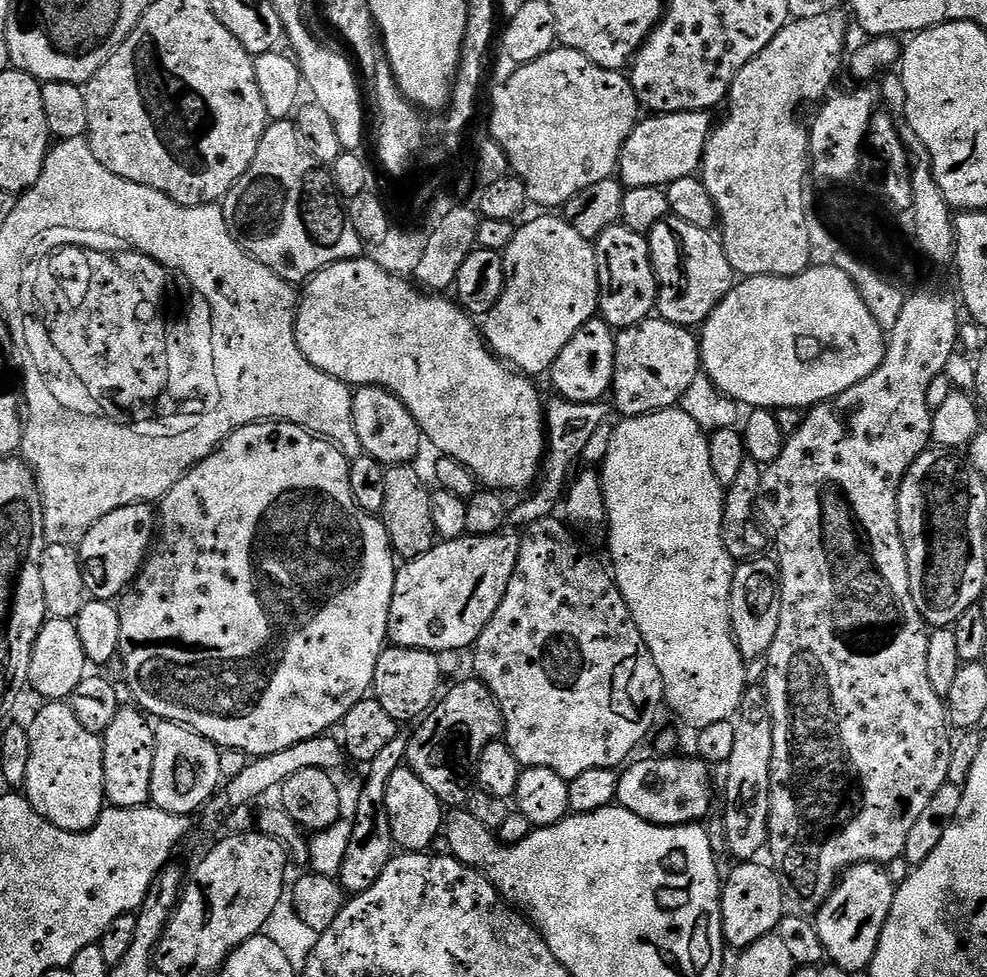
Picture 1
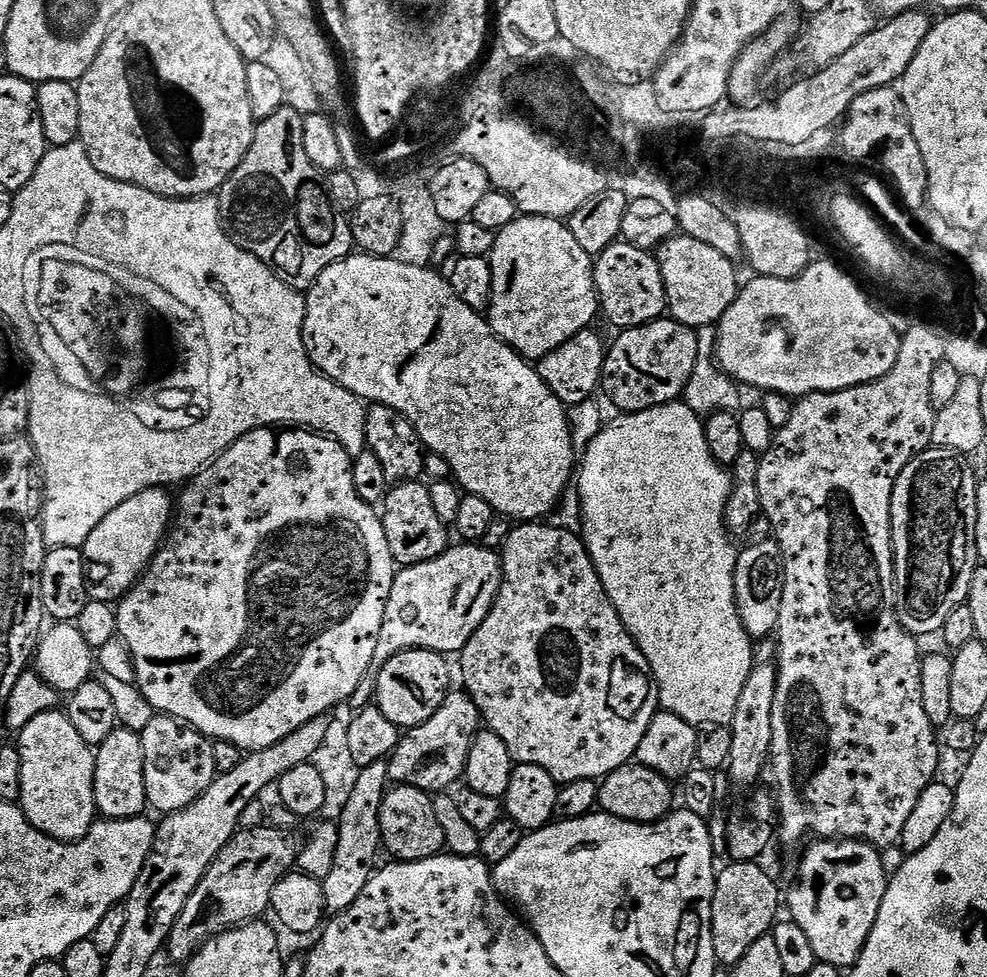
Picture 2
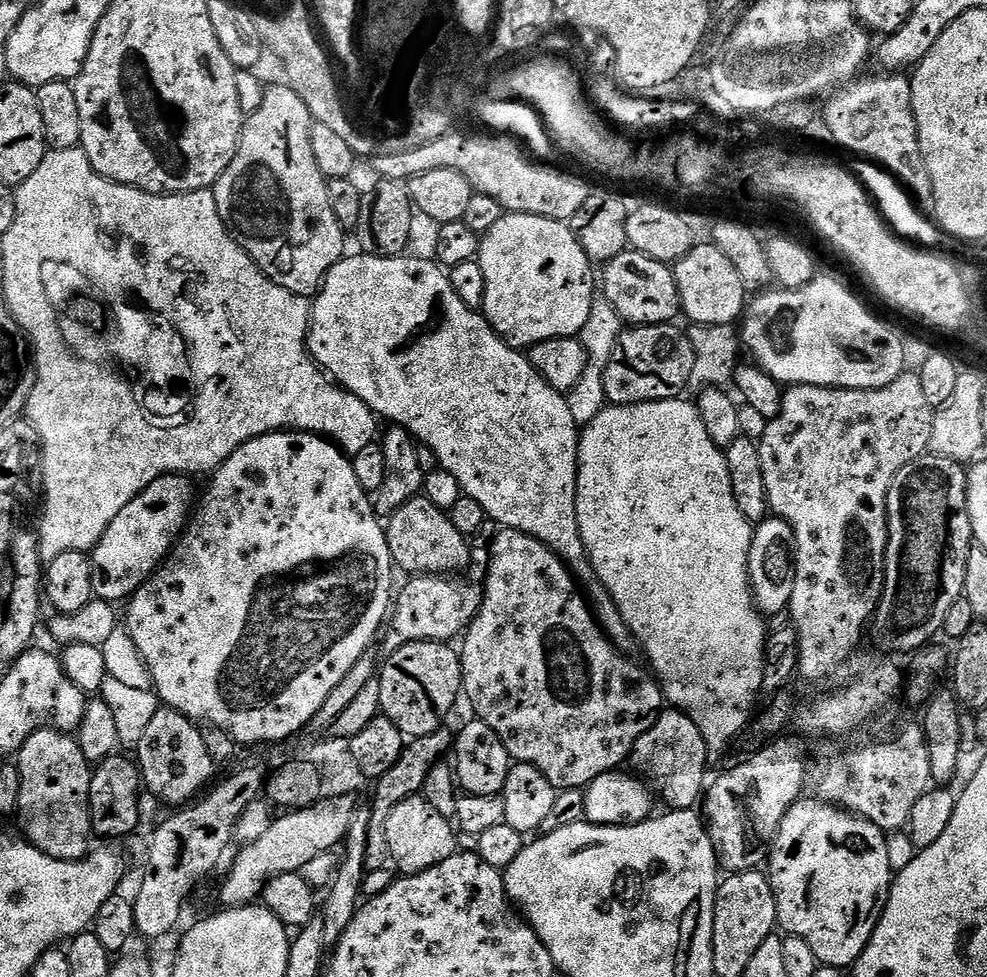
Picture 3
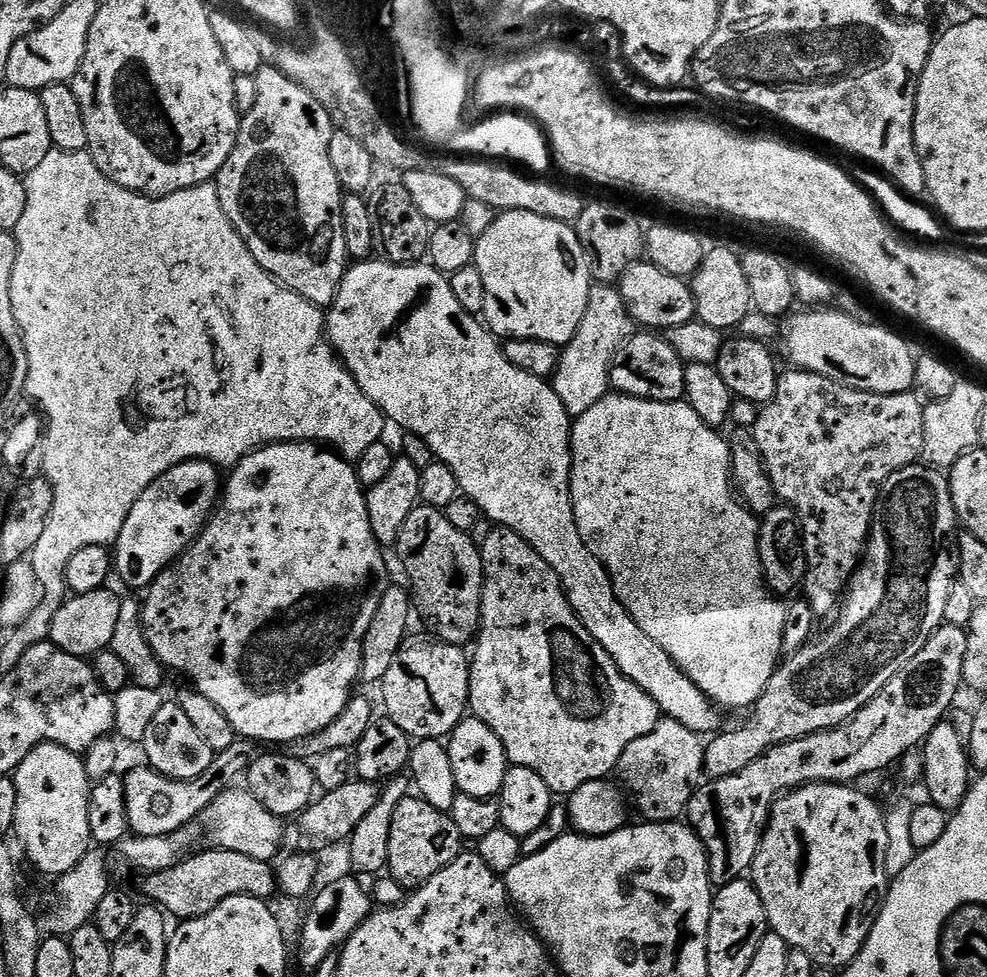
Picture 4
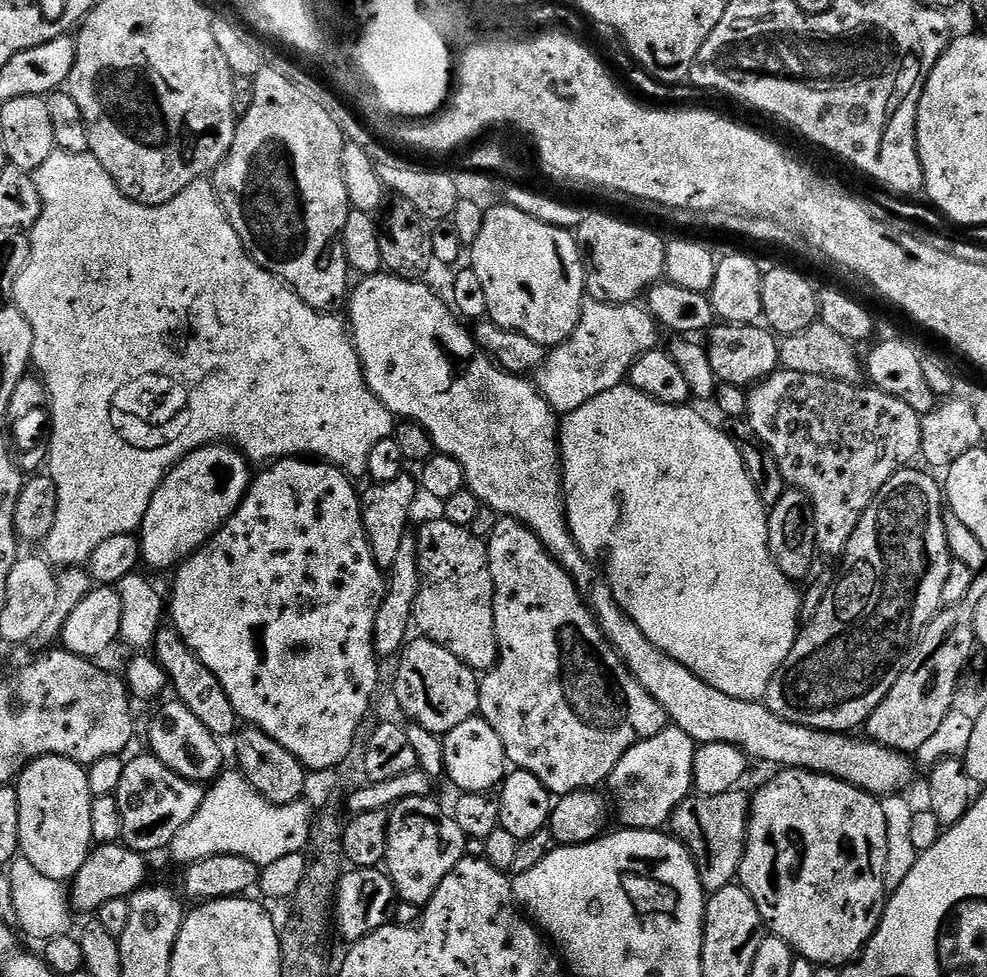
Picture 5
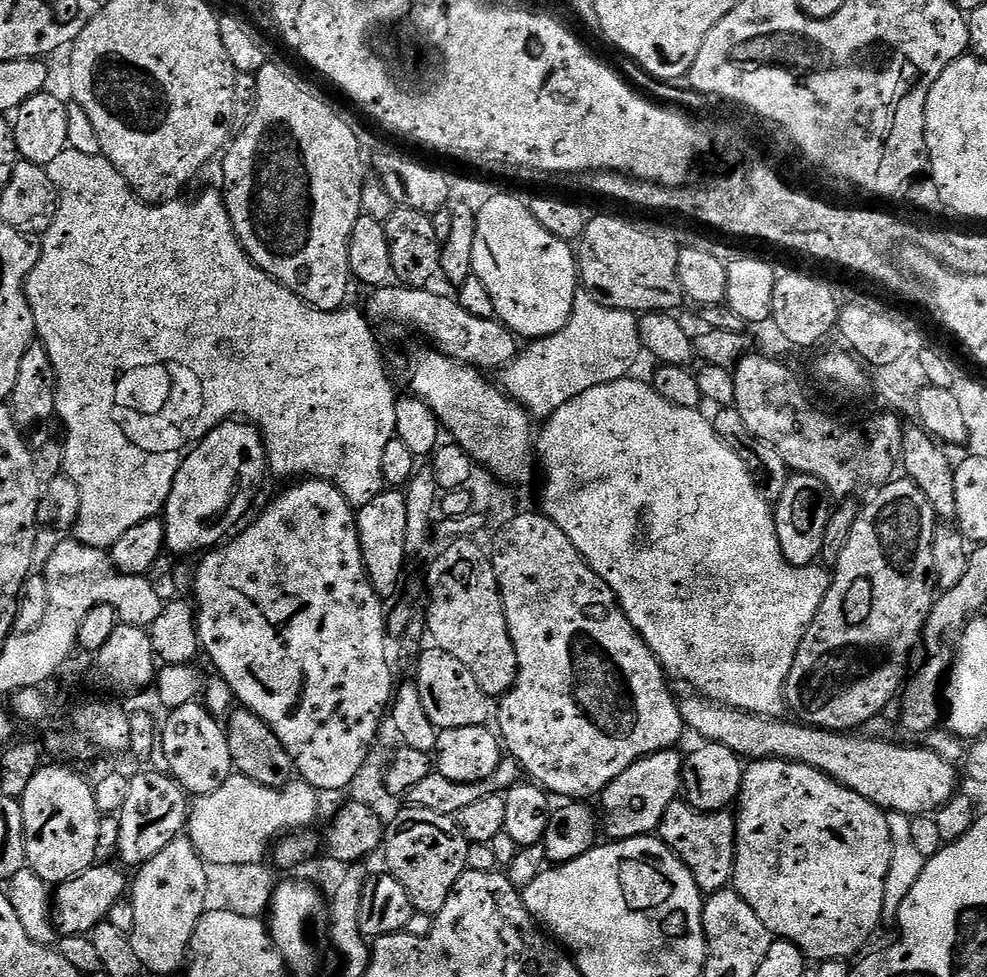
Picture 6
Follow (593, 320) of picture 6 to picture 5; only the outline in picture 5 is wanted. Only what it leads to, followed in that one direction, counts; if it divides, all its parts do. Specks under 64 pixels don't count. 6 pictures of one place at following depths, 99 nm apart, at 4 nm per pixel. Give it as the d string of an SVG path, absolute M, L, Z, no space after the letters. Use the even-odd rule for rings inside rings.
M585 299L580 311L580 325L570 338L545 355L544 363L535 373L534 383L553 412L573 412L578 406L590 402L590 398L598 398L598 394L606 394L606 390L621 387L632 371L632 363L644 352L653 351L659 345L656 343L660 335L662 332L655 318L639 303L603 304Z

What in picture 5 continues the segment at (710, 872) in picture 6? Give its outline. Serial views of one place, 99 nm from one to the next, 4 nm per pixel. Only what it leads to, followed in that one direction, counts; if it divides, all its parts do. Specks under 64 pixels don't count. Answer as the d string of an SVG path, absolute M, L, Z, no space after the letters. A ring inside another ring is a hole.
M744 790L717 796L692 794L673 811L670 821L671 835L688 847L705 893L722 890L739 877L744 845L748 839L749 811L750 796Z

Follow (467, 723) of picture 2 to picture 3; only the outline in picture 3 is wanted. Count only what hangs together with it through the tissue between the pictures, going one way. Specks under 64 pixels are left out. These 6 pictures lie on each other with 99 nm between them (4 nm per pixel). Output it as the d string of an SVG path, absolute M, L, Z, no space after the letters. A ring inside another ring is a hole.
M444 730L431 732L428 736L417 736L411 742L405 743L404 753L398 758L398 762L394 762L394 766L390 766L390 770L386 770L386 774L375 781L376 793L373 794L372 801L370 801L372 817L368 827L368 841L364 847L364 867L369 873L378 871L383 866L384 860L386 864L384 827L386 818L390 818L390 810L394 810L394 806L398 806L398 802L406 802L406 798L417 795L423 789L427 774L433 764L443 757L440 755L447 748L449 751L450 736L447 736L446 732Z

